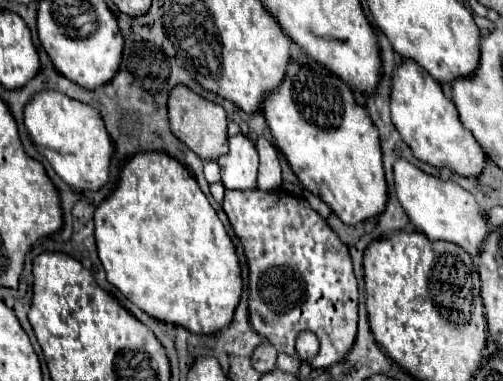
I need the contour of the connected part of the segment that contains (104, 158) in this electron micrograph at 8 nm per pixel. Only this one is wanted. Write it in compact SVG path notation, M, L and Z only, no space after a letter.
M38 92L24 110L24 124L38 152L50 162L54 172L74 190L100 190L110 178L112 140L106 140L106 128L96 108L72 100L60 92Z

